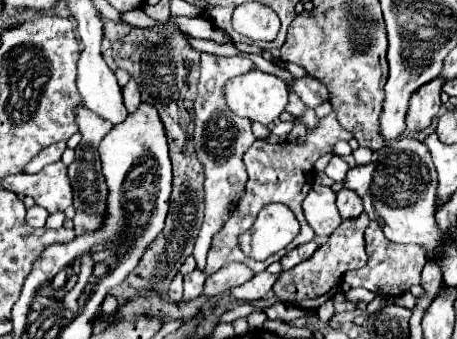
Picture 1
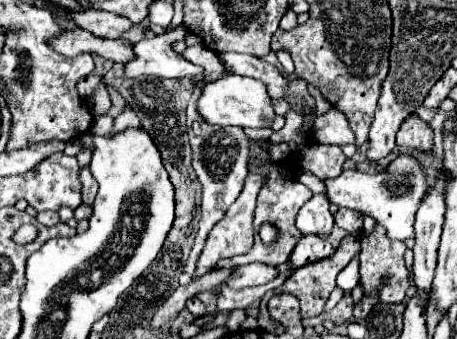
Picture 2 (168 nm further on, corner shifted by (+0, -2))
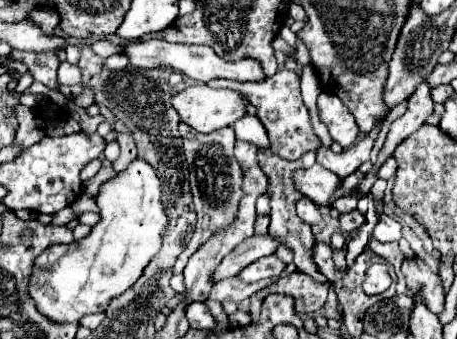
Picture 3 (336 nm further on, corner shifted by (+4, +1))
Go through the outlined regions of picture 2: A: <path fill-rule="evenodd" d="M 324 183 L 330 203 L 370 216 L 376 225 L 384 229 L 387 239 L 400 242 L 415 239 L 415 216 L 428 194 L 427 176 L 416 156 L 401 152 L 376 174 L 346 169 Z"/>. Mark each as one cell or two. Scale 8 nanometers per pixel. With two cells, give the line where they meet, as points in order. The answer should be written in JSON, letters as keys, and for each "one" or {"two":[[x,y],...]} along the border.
{"A":"one"}

